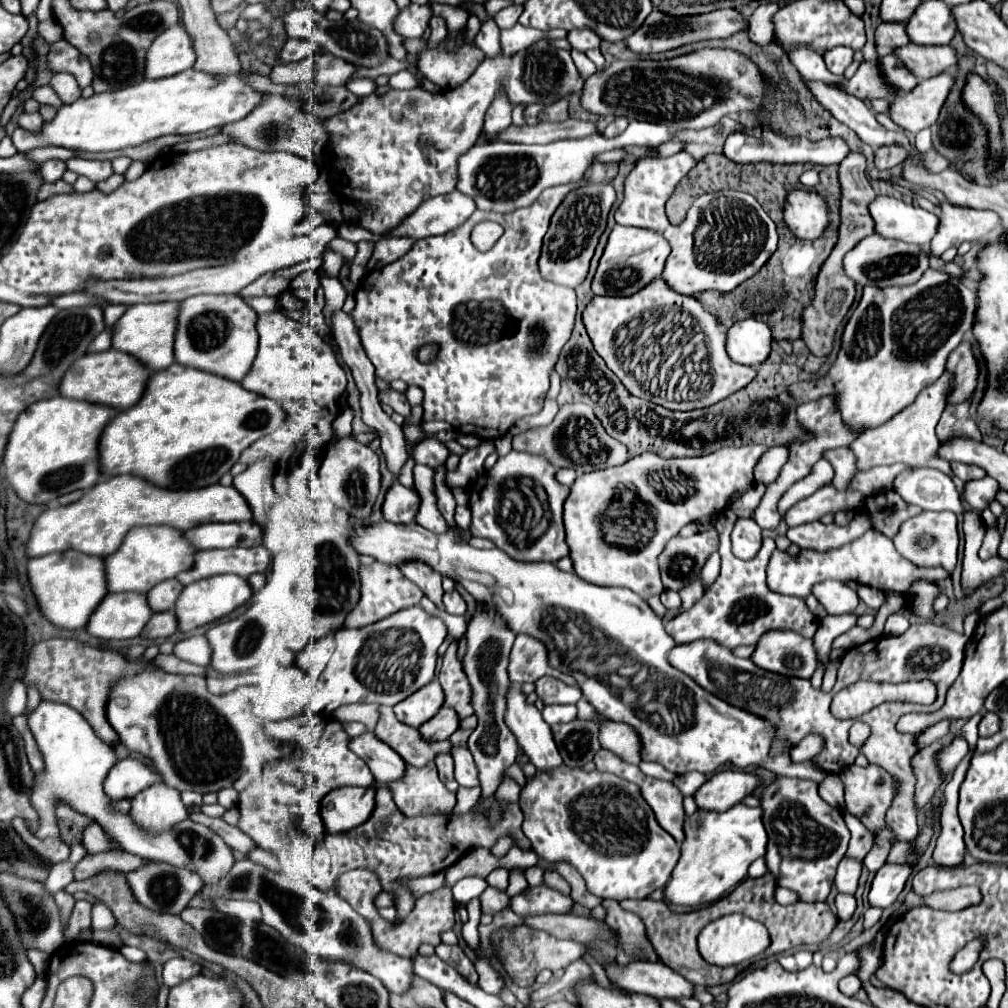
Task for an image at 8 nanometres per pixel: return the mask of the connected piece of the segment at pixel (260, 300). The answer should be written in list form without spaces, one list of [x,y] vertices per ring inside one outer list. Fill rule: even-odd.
[[[249,297],[249,299],[245,299],[245,303],[251,307],[251,309],[255,309],[257,313],[269,313],[269,311],[275,311],[275,307],[277,307],[277,299],[273,299],[273,297]]]

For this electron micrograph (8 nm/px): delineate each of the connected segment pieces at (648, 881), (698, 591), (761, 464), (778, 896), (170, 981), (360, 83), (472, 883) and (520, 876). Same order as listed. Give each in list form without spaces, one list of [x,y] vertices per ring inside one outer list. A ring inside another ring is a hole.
[[[565,765],[549,773],[537,771],[535,779],[529,779],[523,787],[519,805],[525,815],[523,833],[531,841],[533,851],[547,861],[569,861],[587,881],[587,889],[599,897],[603,895],[617,901],[649,897],[651,891],[661,889],[669,881],[681,855],[681,847],[669,833],[665,833],[665,829],[661,829],[637,785],[611,773],[587,773]]]
[[[693,581],[693,583],[685,585],[679,593],[681,593],[681,599],[683,599],[681,611],[687,611],[689,607],[693,607],[693,605],[701,599],[701,595],[703,595],[703,585],[701,585],[701,581]]]
[[[769,447],[769,451],[765,451],[761,455],[761,461],[757,461],[757,465],[755,465],[755,483],[763,483],[763,485],[773,483],[779,475],[787,455],[789,455],[787,447]]]
[[[775,887],[775,901],[781,905],[789,905],[797,901],[797,893],[793,895],[793,891],[785,889],[785,887]]]
[[[175,957],[175,959],[169,959],[163,967],[163,981],[167,987],[175,987],[179,985],[181,981],[187,981],[189,977],[195,977],[201,973],[201,965],[191,961],[191,959],[185,959],[185,957]]]
[[[353,77],[353,79],[349,79],[345,87],[347,87],[351,93],[355,93],[355,95],[369,95],[369,93],[375,91],[373,79],[363,79],[363,77]]]
[[[465,877],[461,881],[457,881],[451,889],[453,889],[453,897],[459,903],[467,903],[469,899],[481,895],[487,887],[487,881],[481,877]]]
[[[514,868],[509,872],[509,885],[507,887],[507,894],[509,898],[517,895],[517,893],[523,892],[527,887],[528,883],[525,879],[523,869]]]

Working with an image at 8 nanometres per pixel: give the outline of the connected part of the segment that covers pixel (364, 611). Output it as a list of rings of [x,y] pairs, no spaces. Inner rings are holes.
[[[373,561],[371,565],[361,565],[359,569],[359,577],[361,577],[361,597],[359,603],[346,617],[344,626],[349,628],[363,627],[363,625],[371,625],[383,617],[387,617],[389,613],[401,611],[409,605],[419,603],[425,593],[421,593],[421,589],[417,589],[417,585],[413,585],[413,581],[407,581],[407,577],[399,571],[397,565],[385,565],[381,561]]]

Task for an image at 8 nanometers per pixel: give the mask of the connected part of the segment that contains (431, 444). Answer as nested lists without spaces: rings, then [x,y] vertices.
[[[425,439],[413,447],[413,459],[415,463],[423,463],[429,467],[439,467],[447,461],[449,451],[447,447],[437,439]]]

